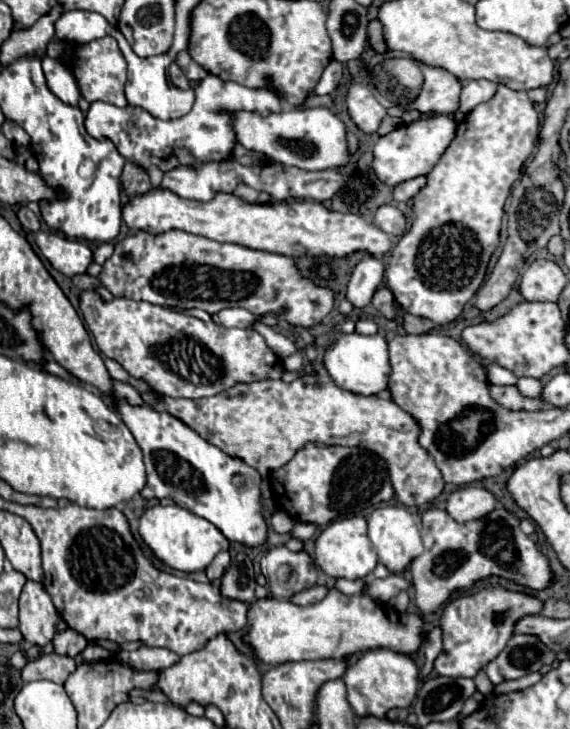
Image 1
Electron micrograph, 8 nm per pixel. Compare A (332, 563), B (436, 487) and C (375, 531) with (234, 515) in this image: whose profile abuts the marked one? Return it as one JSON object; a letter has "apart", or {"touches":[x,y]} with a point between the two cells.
{"A":"apart","B":{"touches":[209,441]},"C":"apart"}

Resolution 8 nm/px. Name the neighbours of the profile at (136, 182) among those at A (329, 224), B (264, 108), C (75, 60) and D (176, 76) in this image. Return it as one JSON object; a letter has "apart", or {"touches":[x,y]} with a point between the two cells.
{"A":{"touches":[140,195]},"B":{"touches":[136,163]},"C":"apart","D":"apart"}

